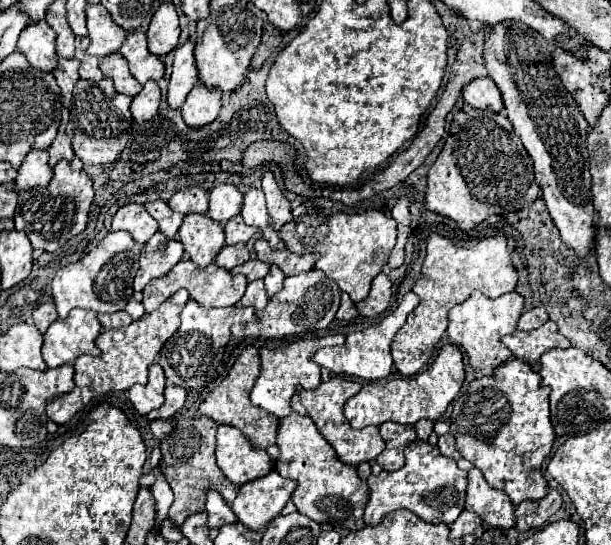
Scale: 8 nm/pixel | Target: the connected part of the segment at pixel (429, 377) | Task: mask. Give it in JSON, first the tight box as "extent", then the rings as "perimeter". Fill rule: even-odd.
{"extent":[344,345,466,429],"perimeter":[[[444,345],[432,365],[416,377],[390,379],[386,383],[366,383],[360,393],[350,397],[344,405],[344,415],[354,429],[364,429],[368,425],[382,425],[384,421],[396,421],[402,425],[414,425],[420,419],[436,421],[458,395],[466,377],[464,357],[458,347]]]}

